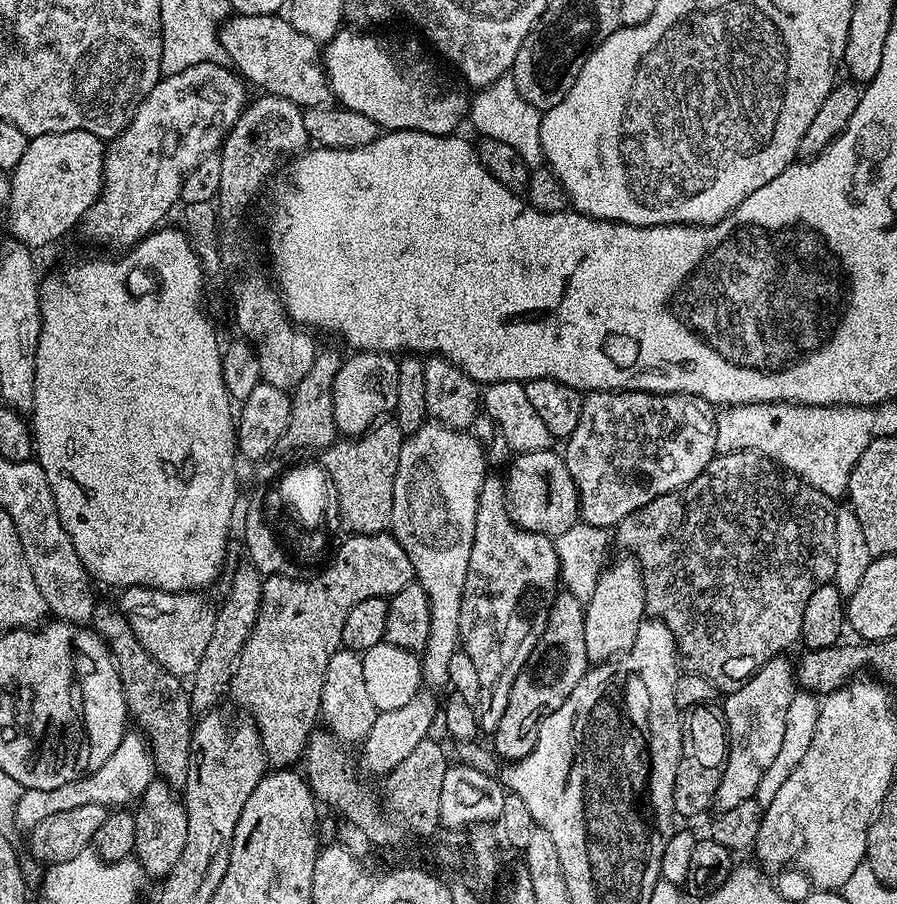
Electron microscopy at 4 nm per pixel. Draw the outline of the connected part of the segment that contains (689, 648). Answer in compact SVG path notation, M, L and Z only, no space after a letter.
M722 452L713 456L706 470L698 478L694 478L686 486L673 492L654 498L654 502L646 502L634 514L626 514L622 522L614 529L614 540L625 544L644 574L644 606L649 617L660 620L674 634L676 639L676 655L684 672L693 672L705 676L711 684L725 693L733 692L737 686L748 680L761 666L775 656L787 653L792 643L800 640L802 630L802 610L806 610L806 602L810 594L818 590L818 586L831 584L834 578L834 566L838 566L838 550L836 548L836 509L837 501L831 496L822 494L822 490L814 490L798 476L785 472L774 460L768 459L760 452Z

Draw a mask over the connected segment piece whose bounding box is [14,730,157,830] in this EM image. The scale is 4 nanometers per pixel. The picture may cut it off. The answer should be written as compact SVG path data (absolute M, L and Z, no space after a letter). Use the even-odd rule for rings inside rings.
M128 730L125 731L118 750L114 750L114 754L110 754L110 758L106 758L106 762L102 762L98 770L89 772L88 775L74 782L54 786L54 790L23 789L20 793L20 800L16 804L14 820L17 820L24 830L30 830L38 826L38 822L54 814L62 814L62 810L74 810L77 806L90 806L91 804L128 806L128 803L132 804L140 799L154 779L157 779L156 763L152 757L152 751L148 748L147 740L139 731Z

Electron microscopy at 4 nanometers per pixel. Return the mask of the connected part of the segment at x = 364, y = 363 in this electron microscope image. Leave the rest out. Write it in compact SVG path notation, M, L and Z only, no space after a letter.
M357 352L341 363L334 378L334 422L341 437L351 438L367 432L385 414L396 407L398 370L400 365L395 355L387 352Z

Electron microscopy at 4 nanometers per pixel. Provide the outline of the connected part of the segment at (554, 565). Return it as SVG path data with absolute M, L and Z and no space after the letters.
M489 475L484 481L480 497L478 498L478 514L474 518L474 546L470 546L470 566L466 566L466 586L462 590L462 622L460 623L460 642L463 651L470 654L474 666L478 669L478 683L482 686L482 694L478 705L478 715L480 717L480 727L485 733L492 734L502 719L502 713L505 712L507 703L510 699L510 686L514 686L514 678L526 666L534 646L542 638L546 630L548 621L548 609L552 606L552 597L558 588L558 577L560 575L560 559L556 553L556 545L553 537L543 536L537 532L527 532L526 529L520 528L512 520L512 513L508 511L508 498L506 495L506 484L503 479Z

